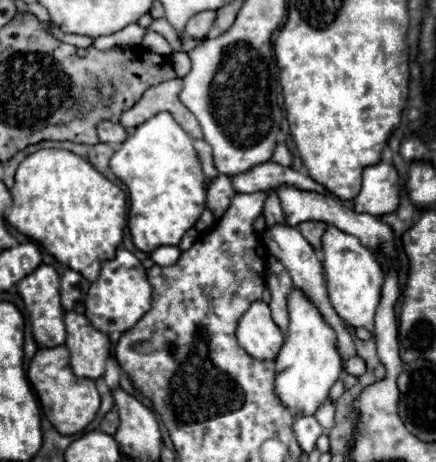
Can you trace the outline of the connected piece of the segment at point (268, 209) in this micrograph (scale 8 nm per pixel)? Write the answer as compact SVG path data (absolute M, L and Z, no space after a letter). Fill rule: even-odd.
M274 190L268 192L266 204L264 204L264 220L266 220L266 230L276 226L276 224L286 224L284 212L282 212L282 206L280 206L280 198L276 196Z

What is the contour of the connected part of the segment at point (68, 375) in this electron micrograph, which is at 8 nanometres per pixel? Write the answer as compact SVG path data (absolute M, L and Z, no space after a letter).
M54 346L54 348L40 348L36 356L32 358L28 366L28 378L32 388L38 394L38 400L42 404L42 410L46 418L52 422L52 426L64 434L72 436L82 432L96 416L100 408L100 396L94 386L94 380L90 378L78 378L72 374L70 368L70 356L66 346Z

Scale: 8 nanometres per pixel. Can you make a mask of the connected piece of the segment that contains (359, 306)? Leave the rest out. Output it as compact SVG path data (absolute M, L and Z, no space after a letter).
M336 226L326 228L322 236L322 250L330 304L348 326L362 326L368 332L374 332L374 314L378 306L376 302L380 302L380 292L384 284L384 272L378 266L374 254L364 248L356 236L350 236Z

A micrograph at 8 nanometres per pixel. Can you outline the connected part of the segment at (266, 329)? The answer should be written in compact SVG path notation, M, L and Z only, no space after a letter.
M260 300L252 302L250 310L240 318L236 338L238 344L256 360L274 360L284 342L284 334L274 324L268 304Z

